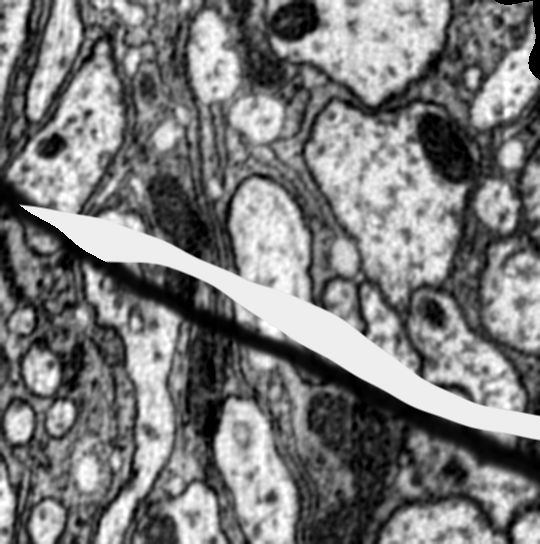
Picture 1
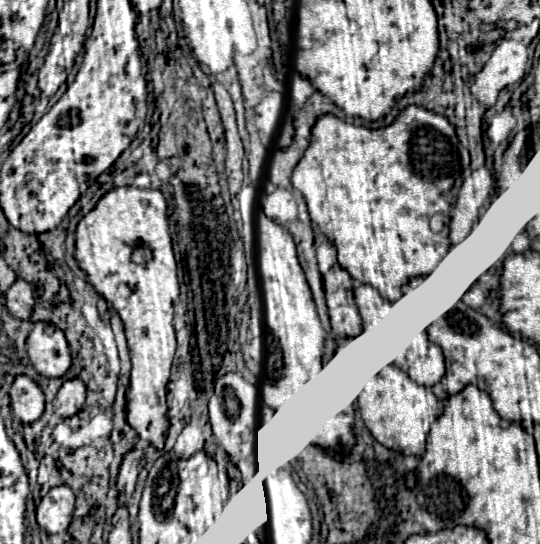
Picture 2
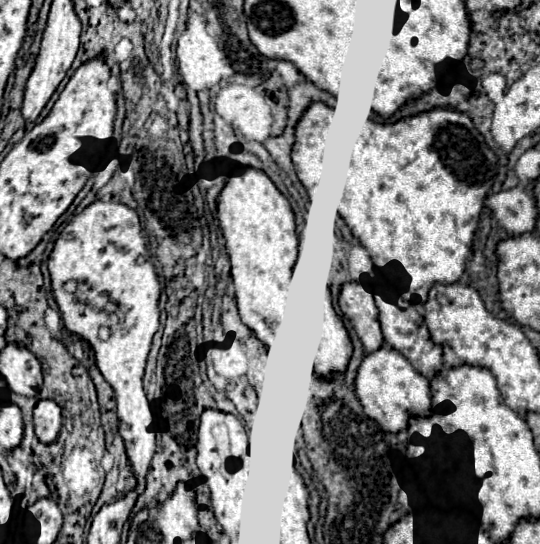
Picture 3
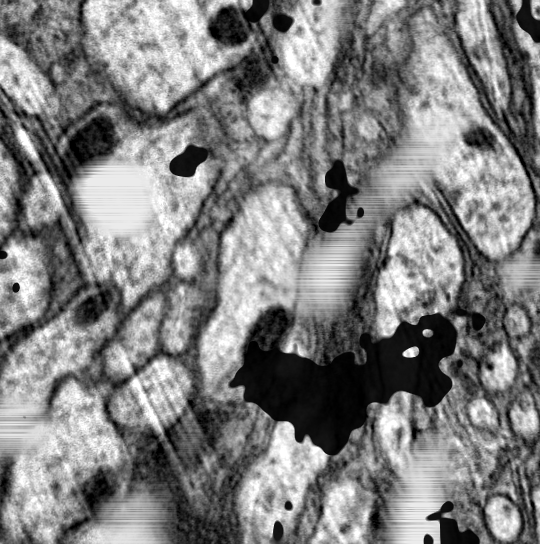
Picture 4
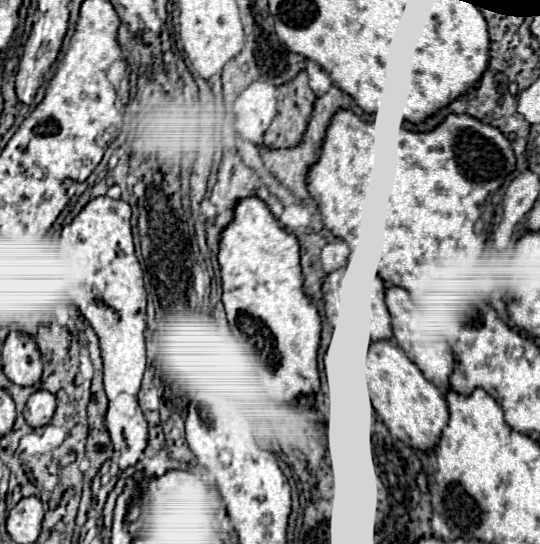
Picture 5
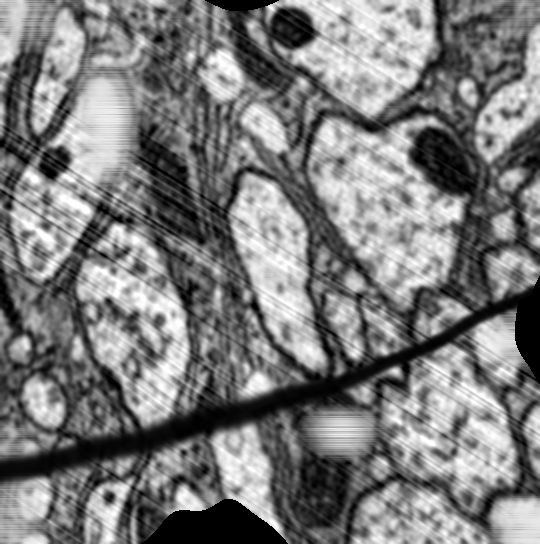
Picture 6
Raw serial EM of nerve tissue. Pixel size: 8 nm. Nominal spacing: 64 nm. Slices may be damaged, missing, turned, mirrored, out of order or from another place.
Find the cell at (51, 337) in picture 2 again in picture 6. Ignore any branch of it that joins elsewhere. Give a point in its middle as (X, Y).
(43, 402)

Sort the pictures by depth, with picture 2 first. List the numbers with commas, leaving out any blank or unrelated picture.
2, 5, 4, 1, 3, 6

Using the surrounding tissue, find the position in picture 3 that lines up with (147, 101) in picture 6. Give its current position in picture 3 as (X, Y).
(131, 90)

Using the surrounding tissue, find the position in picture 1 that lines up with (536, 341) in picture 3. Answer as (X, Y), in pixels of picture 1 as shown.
(512, 360)

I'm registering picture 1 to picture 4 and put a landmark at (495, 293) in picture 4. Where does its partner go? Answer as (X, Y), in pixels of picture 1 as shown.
(46, 285)

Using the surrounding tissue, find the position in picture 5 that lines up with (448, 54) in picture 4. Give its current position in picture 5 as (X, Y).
(76, 51)

